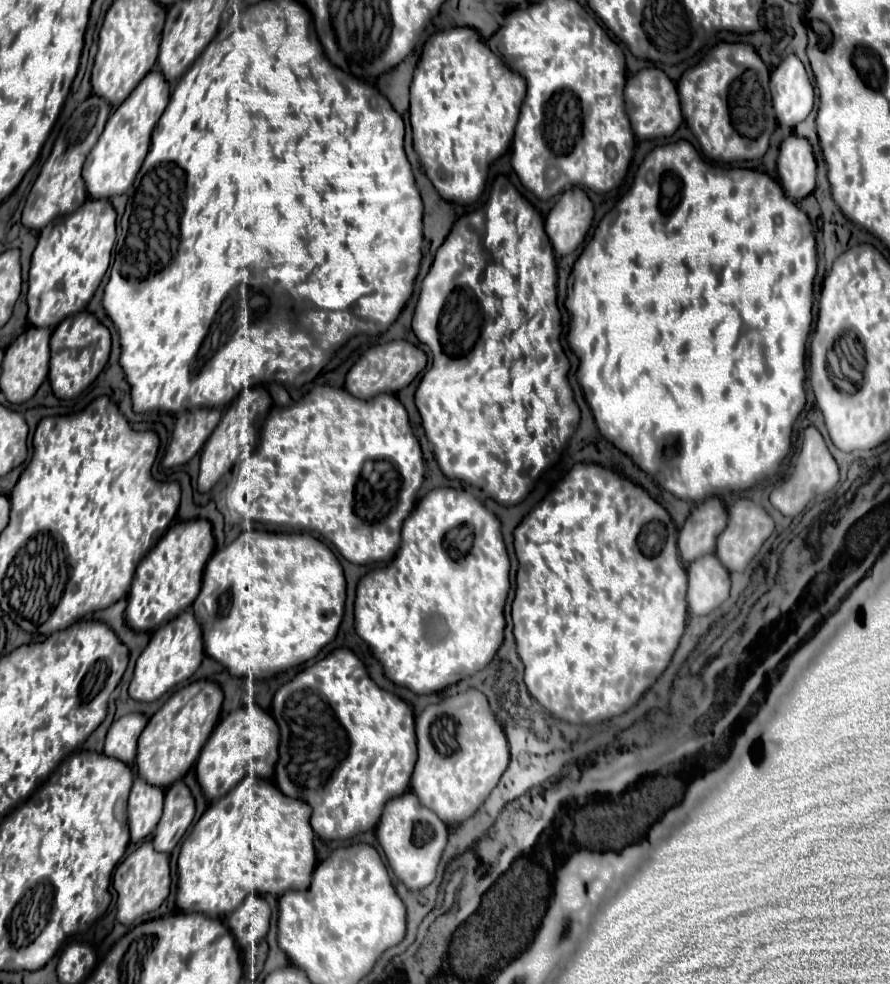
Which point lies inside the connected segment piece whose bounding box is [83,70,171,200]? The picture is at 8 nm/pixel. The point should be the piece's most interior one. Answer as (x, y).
(111, 167)

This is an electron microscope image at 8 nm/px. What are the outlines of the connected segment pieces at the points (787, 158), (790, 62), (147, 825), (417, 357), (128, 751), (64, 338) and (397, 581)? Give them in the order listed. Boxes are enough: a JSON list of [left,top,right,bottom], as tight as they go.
[[777,136,817,202],[771,54,813,130],[129,776,165,844],[345,340,427,400],[105,714,147,766],[49,312,111,398],[355,488,509,696]]

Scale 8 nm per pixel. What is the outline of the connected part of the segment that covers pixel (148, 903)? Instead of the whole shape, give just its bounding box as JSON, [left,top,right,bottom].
[113,840,171,926]

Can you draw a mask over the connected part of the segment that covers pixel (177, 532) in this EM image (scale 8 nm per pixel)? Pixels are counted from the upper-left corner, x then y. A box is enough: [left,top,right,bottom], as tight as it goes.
[127,520,213,632]

